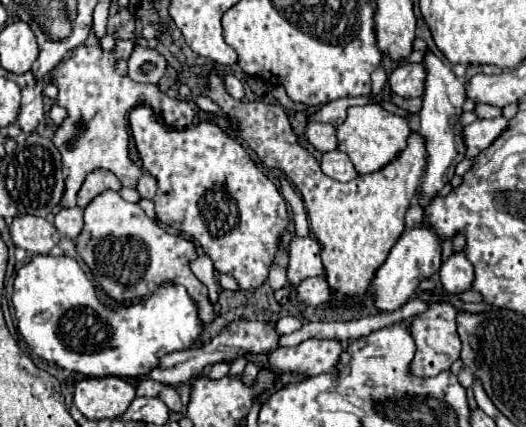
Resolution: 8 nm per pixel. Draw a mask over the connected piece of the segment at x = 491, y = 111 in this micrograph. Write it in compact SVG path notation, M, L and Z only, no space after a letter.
M479 103L479 105L475 107L475 113L477 113L481 119L489 119L489 117L501 117L503 109L501 109L501 107L495 107L495 105Z

